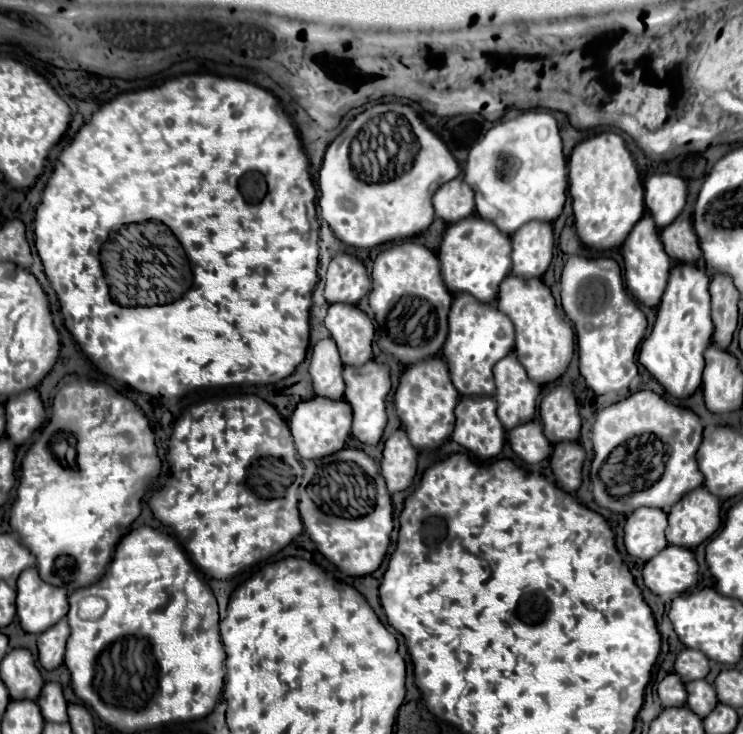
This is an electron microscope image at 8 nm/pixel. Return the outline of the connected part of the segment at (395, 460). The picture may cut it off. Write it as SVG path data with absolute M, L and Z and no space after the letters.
M396 430L384 444L384 456L380 460L380 472L386 480L388 492L396 494L408 490L414 484L418 452L410 444L406 432Z

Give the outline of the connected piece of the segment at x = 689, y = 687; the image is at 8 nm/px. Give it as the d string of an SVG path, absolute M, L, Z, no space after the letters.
M706 680L686 684L686 692L688 692L686 706L694 710L694 714L698 714L700 718L706 718L706 714L710 714L710 710L714 710L714 706L718 704L716 690Z

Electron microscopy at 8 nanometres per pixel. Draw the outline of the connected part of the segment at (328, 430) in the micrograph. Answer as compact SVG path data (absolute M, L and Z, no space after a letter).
M312 398L306 402L300 402L290 418L290 430L294 436L294 444L298 450L298 456L302 460L316 460L330 456L346 446L346 440L352 432L352 408L346 400L328 400L328 398Z

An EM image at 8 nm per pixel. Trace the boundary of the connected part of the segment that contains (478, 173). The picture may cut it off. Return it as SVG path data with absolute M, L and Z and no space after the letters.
M542 110L494 124L478 140L466 160L464 182L476 194L476 214L510 236L526 222L554 222L566 204L568 168L556 118Z

